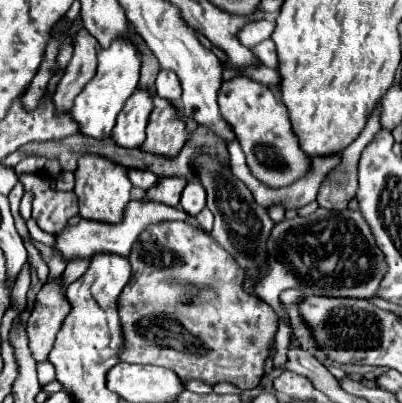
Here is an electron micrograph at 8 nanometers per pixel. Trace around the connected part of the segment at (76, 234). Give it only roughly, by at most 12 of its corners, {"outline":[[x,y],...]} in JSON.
{"outline":[[131,202],[119,224],[81,220],[55,234],[65,262],[97,252],[127,256],[161,220],[191,220],[157,202]]}

